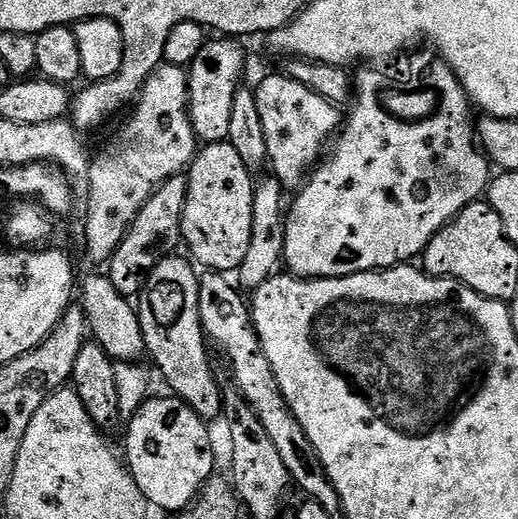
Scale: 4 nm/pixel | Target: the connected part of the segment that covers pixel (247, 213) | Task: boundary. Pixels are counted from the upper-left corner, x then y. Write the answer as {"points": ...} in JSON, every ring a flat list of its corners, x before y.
{"points":[[226,140,202,145,187,167,187,177,189,183,181,221,181,237,184,245,189,245,188,253,192,261,198,267,205,266,201,268,209,272,235,272,243,264,243,256,247,256,247,247,251,245,254,175,247,164,243,164,239,152,235,152,233,145]]}

